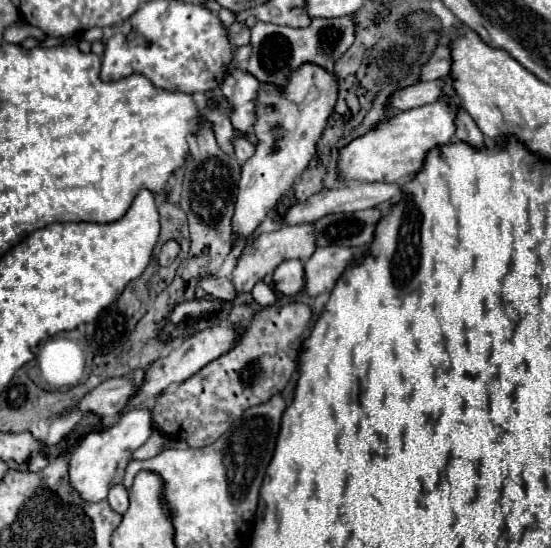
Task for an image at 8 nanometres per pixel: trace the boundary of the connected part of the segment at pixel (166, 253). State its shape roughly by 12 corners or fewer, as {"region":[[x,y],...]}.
{"region":[[169,240],[161,246],[159,264],[169,266],[177,254],[179,244]]}

